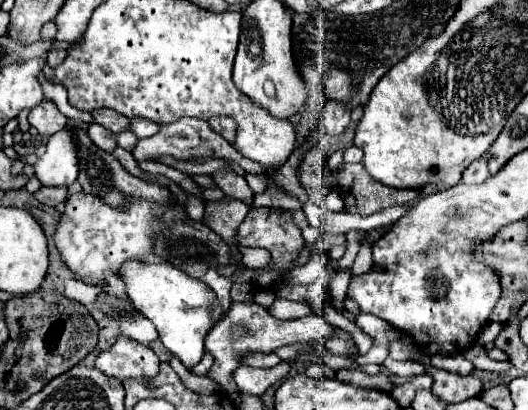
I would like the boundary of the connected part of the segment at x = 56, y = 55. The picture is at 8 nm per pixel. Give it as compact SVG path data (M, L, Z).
M52 47L52 49L46 53L46 61L48 61L50 67L60 65L60 63L64 61L64 57L66 57L66 49L60 49L60 47Z

